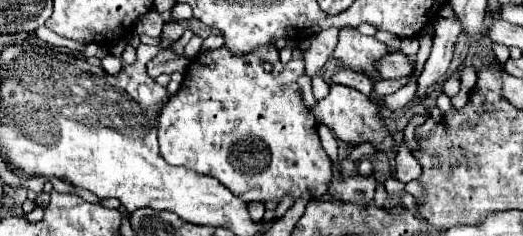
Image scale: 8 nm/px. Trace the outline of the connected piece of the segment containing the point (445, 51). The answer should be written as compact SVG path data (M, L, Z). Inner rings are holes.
M456 17L438 19L434 27L436 27L436 33L434 33L432 51L424 65L424 71L418 75L418 95L426 93L448 71L452 53L454 53L454 43L456 43L456 37L460 35Z

